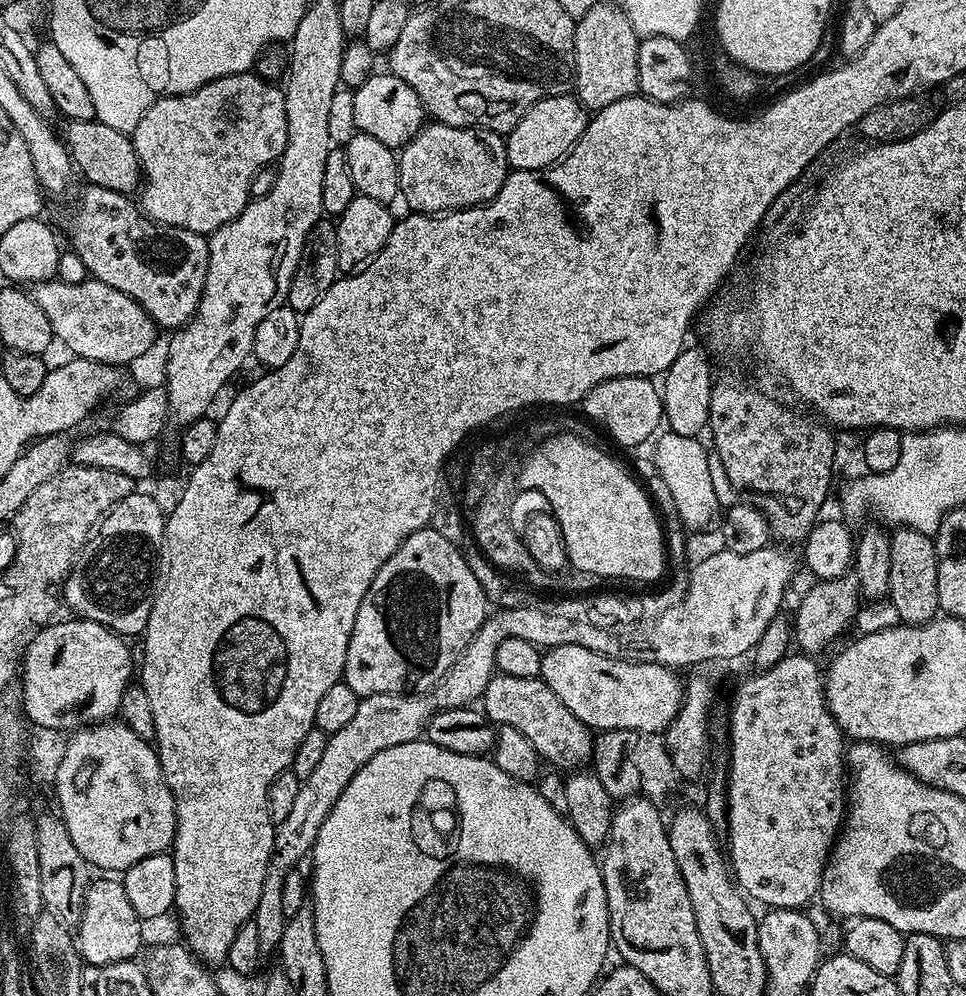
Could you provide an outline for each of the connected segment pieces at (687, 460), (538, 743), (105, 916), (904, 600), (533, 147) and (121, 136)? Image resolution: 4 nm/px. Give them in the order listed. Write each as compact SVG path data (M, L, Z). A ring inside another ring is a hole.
M671 430L663 431L654 442L655 473L662 477L669 487L670 496L674 500L675 510L679 520L687 531L702 530L710 525L719 513L717 492L714 490L713 479L710 475L709 462L711 460L700 440L695 437L678 435Z
M493 675L482 697L482 711L493 725L500 728L514 726L514 730L519 730L530 741L530 746L534 746L541 761L548 763L549 760L553 769L580 770L591 761L593 729L566 710L566 706L562 706L562 698L558 698L558 694L554 694L554 690L550 690L539 676L510 678Z
M116 878L93 879L84 895L82 918L78 925L78 951L85 965L113 964L139 957L140 943L144 940L142 921L134 914L130 898L126 898L123 883Z
M896 528L891 533L890 542L890 586L887 599L892 600L892 608L900 615L899 619L906 624L924 624L927 620L937 619L940 612L938 602L938 562L936 545L933 537L922 534L913 528Z
M575 95L547 96L526 110L526 114L506 133L506 154L508 167L512 170L534 170L540 172L563 161L568 152L582 138L590 119L589 109L585 108Z
M97 119L68 120L66 126L66 147L72 154L73 165L79 175L81 172L88 179L89 185L125 194L135 193L141 187L140 163L129 133L114 130L114 126L106 126Z

